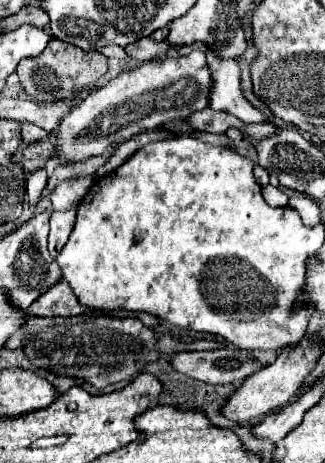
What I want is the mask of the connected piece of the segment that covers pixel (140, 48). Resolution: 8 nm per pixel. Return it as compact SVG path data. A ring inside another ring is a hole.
M141 38L137 40L135 44L129 44L125 48L125 52L129 54L131 60L149 60L149 56L153 56L153 52L173 52L171 44L165 40L165 42L155 42L151 38Z

